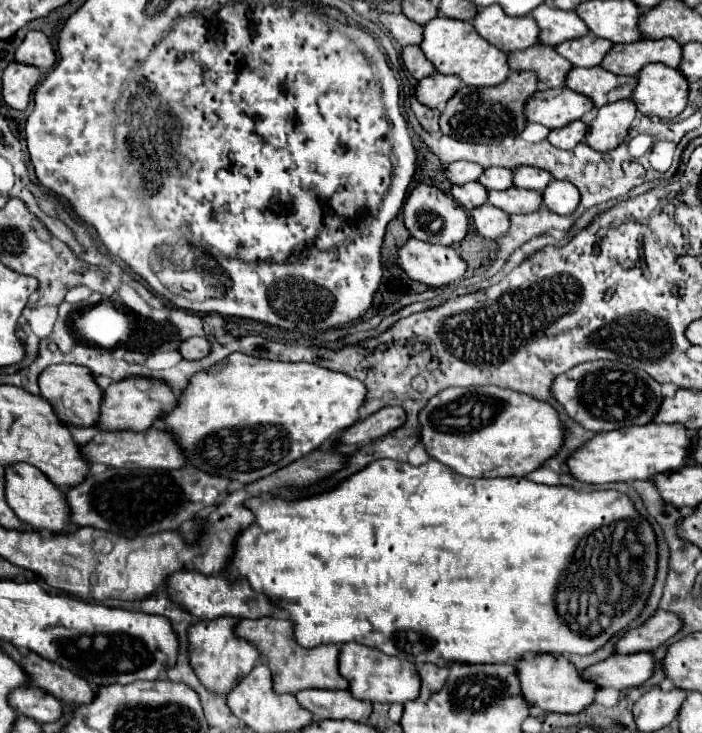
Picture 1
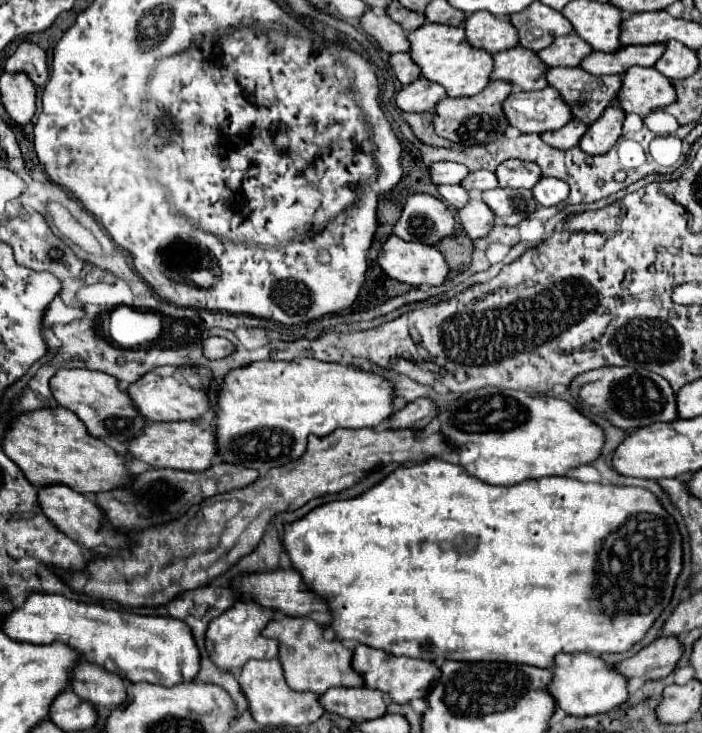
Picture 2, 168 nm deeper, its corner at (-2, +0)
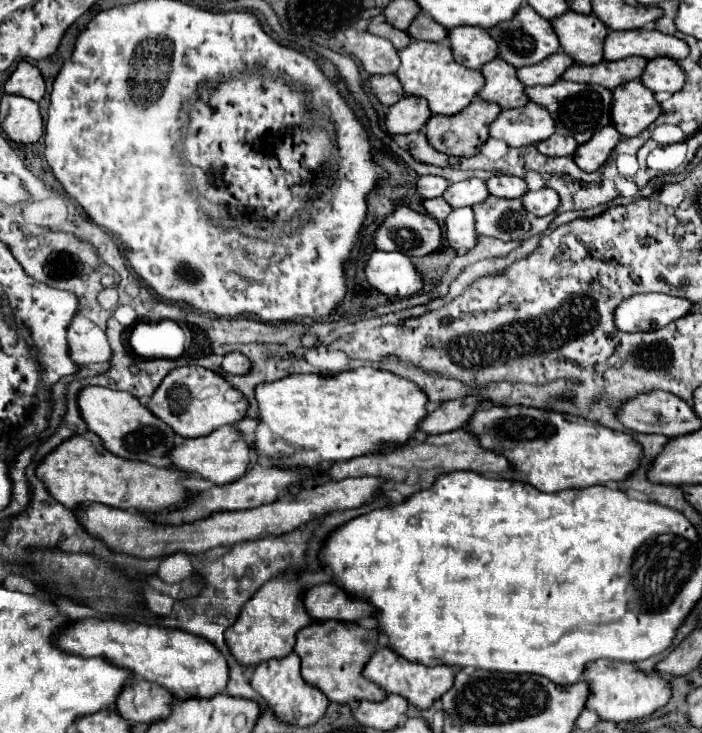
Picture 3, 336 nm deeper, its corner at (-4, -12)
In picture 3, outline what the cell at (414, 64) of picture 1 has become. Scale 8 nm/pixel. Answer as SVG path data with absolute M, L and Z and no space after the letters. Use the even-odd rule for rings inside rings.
M396 74L372 76L368 82L368 88L378 96L378 100L384 106L392 106L394 102L398 102L404 96L404 88L402 88L400 80L396 78Z

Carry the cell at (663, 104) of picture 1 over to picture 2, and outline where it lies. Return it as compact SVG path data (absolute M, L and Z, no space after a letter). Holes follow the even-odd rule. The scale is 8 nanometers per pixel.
M634 66L622 76L622 88L618 92L620 108L630 114L648 116L656 108L664 108L676 100L672 82L656 68Z

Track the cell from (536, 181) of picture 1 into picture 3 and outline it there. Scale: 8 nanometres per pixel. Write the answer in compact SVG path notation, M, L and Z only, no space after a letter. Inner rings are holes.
M496 174L486 184L488 184L490 194L498 198L522 198L528 192L524 178L518 178L518 176Z

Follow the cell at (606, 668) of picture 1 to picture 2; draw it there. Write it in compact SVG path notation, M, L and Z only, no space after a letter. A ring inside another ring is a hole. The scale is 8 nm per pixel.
M662 636L644 650L640 650L636 656L616 664L616 670L626 678L642 676L648 680L660 680L676 668L676 662L680 660L682 652L684 644L676 636Z

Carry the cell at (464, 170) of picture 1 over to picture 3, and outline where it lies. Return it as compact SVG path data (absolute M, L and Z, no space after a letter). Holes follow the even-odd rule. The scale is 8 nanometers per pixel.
M422 176L418 178L418 192L424 196L424 198L436 198L436 196L442 196L444 194L444 188L448 188L450 182L442 176Z

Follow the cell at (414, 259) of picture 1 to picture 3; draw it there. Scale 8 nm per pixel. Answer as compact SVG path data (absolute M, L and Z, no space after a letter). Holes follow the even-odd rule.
M372 252L366 262L366 278L390 298L410 298L424 288L422 272L402 252Z

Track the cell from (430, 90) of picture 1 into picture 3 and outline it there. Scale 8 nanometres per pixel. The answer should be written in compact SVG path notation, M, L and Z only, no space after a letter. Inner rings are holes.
M404 96L388 108L386 128L390 134L410 134L424 128L426 120L432 116L428 104L420 96Z

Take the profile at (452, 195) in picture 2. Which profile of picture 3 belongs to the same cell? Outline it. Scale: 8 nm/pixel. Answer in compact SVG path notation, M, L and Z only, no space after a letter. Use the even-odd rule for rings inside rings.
M442 196L440 198L432 198L432 200L424 200L424 208L436 220L444 220L452 212L452 206Z

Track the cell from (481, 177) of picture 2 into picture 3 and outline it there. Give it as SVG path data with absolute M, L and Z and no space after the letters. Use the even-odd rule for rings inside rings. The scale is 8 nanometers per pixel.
M470 178L464 182L456 182L450 184L450 188L444 192L444 198L448 200L448 204L452 204L452 208L460 208L460 206L474 206L478 202L484 202L490 196L486 182L480 178Z

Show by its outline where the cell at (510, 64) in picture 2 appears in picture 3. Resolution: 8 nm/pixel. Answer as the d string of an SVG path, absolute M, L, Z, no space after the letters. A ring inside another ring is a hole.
M496 58L484 64L482 74L486 78L484 88L480 90L482 100L490 100L500 104L502 108L518 108L530 102L524 92L524 84L516 76L516 68L502 58Z

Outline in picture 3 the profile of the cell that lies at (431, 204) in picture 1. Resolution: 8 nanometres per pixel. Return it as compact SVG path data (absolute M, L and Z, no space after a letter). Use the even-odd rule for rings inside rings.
M398 206L376 232L378 250L398 250L406 256L426 256L442 246L438 222L408 206Z

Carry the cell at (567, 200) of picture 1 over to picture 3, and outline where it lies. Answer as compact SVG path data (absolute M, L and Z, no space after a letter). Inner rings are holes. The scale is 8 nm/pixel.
M540 188L536 192L526 192L524 194L524 208L532 212L534 216L546 216L556 212L560 204L560 196L556 190L550 188Z

